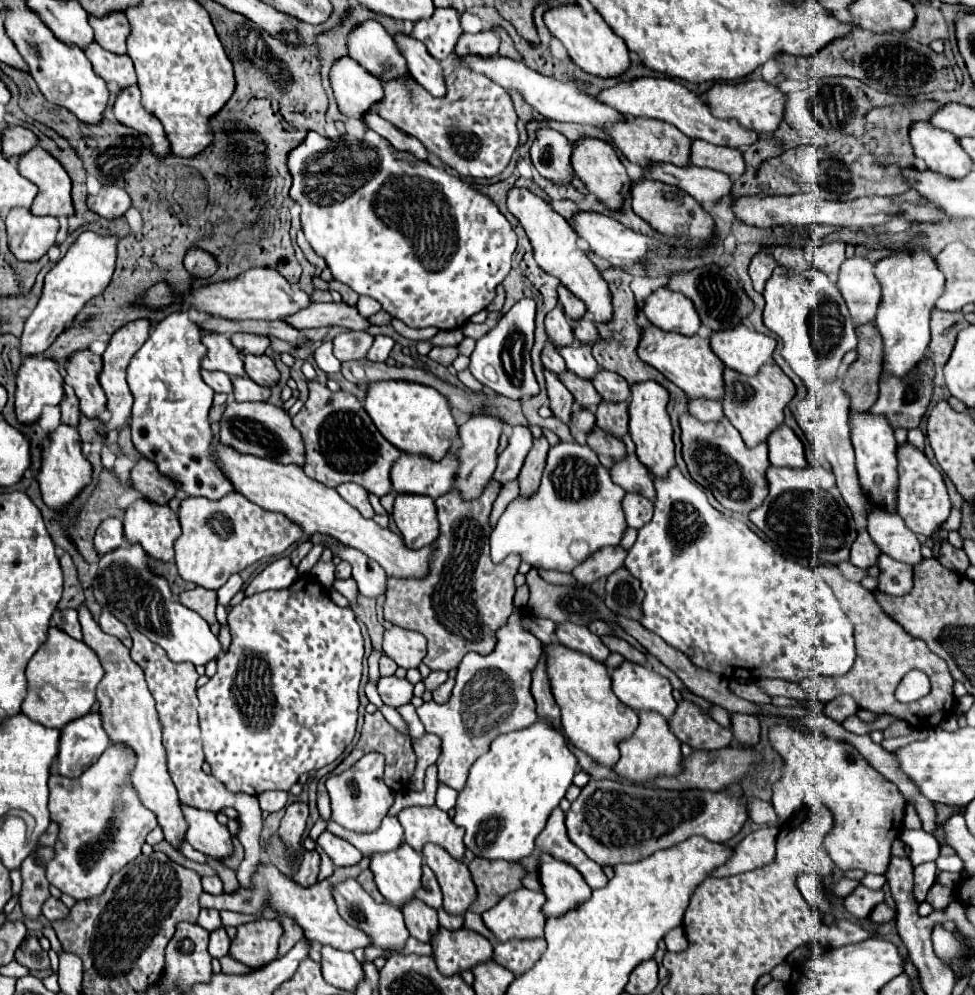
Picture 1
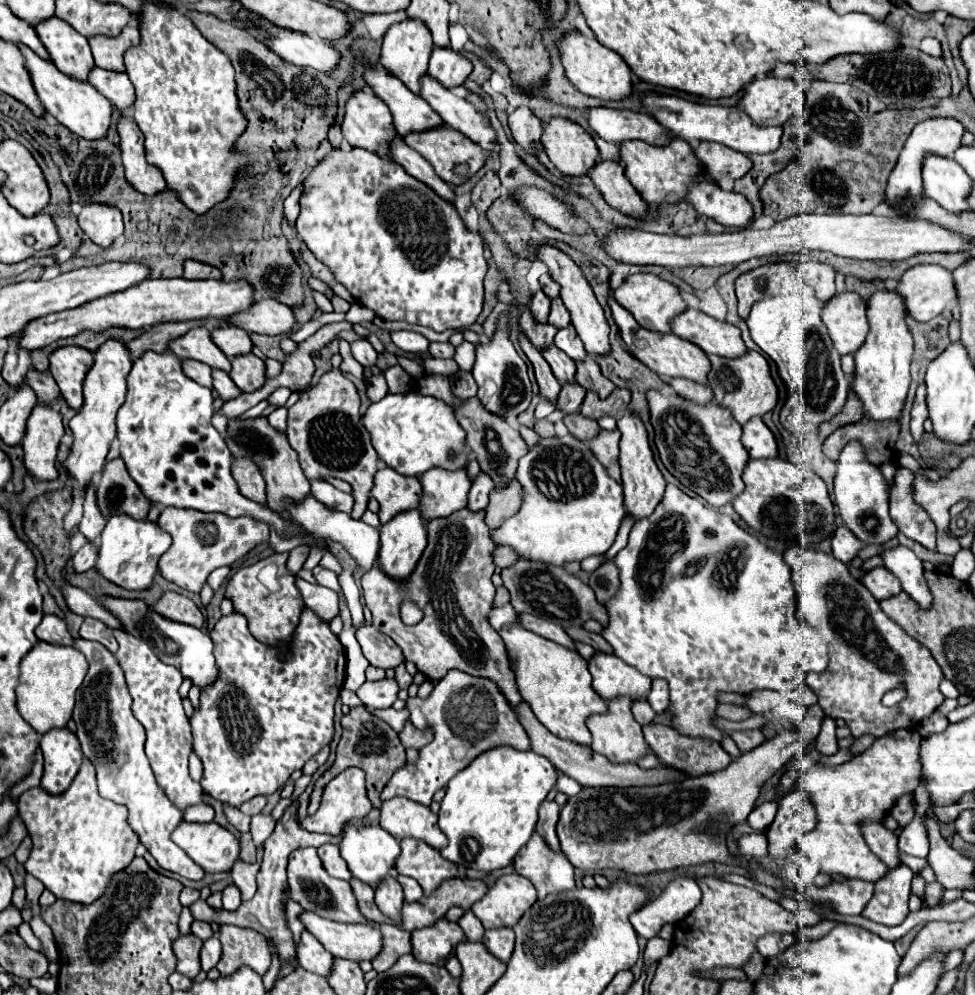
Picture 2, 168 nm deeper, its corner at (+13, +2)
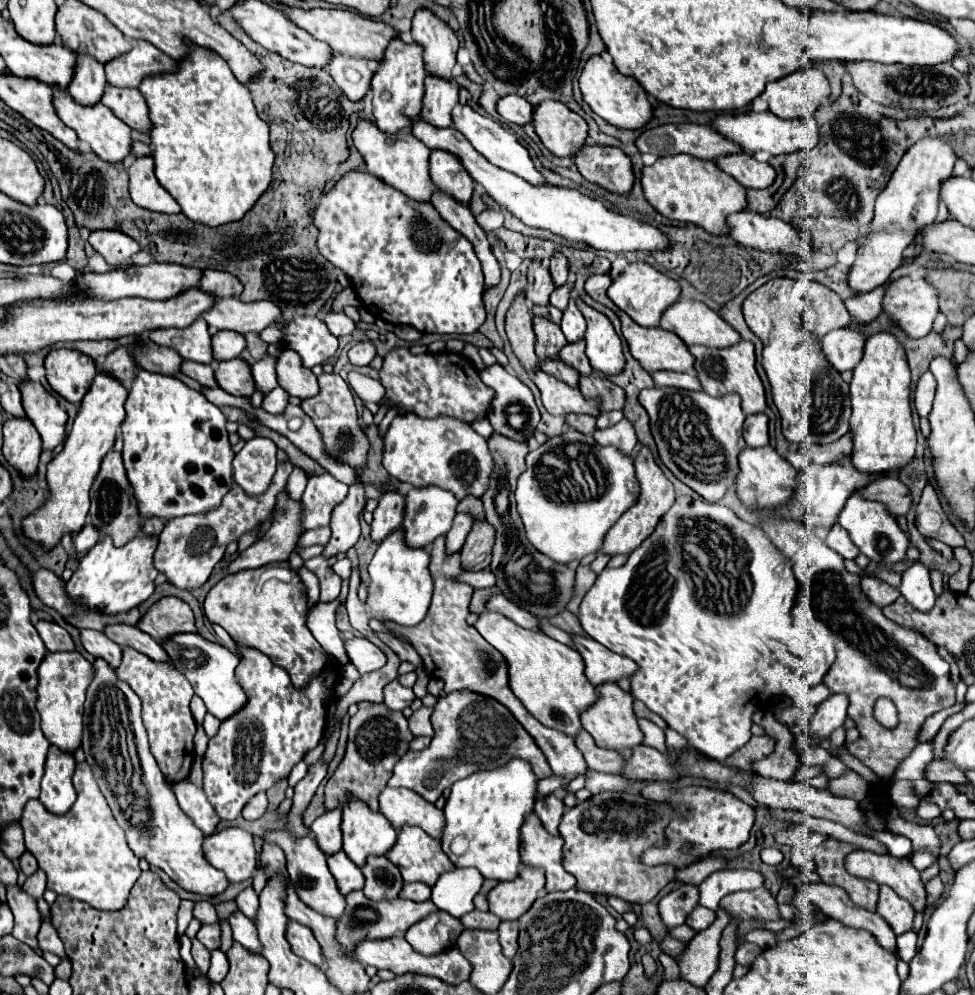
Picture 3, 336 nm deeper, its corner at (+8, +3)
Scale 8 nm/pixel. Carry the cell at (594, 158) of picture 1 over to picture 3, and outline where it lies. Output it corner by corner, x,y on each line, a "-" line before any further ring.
543,100
533,110
533,128
555,156
573,156
587,138
587,122
563,102

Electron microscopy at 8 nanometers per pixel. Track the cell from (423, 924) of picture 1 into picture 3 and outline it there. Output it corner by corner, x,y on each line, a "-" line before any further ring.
369,856
361,870
365,876
363,894
369,900
393,900
399,896
403,878
399,868
385,856

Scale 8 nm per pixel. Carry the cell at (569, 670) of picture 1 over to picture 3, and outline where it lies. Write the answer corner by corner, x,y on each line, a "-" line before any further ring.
481,612
473,626
495,650
505,656
509,666
509,688
521,704
543,726
575,736
581,730
579,714
597,700
595,686
585,678
581,656
577,656
573,648
563,646
541,632
525,630
497,612

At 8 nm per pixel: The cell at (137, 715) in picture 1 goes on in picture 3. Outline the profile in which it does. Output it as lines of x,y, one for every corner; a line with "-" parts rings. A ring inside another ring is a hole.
95,660
93,668
95,672
87,690
83,714
83,752
117,824
125,830
129,848
137,858
145,858
151,866
161,868
187,892
201,896
217,896
225,892
229,886
227,876
213,868
203,854
205,834
179,808
171,786
149,752
147,732
141,722
141,700
137,700
127,684
117,680
115,670
109,668
109,664
-
137,816
147,816
147,824
129,824
131,818

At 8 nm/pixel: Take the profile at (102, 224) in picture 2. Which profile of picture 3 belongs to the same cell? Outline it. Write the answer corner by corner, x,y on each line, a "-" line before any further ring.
91,232
89,244
113,268
133,266
133,256
141,250
141,246
135,240
129,240
129,236
121,232

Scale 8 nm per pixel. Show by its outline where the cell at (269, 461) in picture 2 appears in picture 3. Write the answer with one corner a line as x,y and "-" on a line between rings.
285,492
277,496
277,516
271,528
253,546
239,552
239,556
227,564
227,572
233,574
241,570
261,568
267,564
287,562
289,554
295,550
295,544
299,540
299,518
301,502
293,502

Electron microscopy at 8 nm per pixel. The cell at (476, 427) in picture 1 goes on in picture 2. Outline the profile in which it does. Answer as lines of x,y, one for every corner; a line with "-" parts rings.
444,467
428,469
420,481
424,485
424,501
420,505
420,511
426,521
432,517
448,517
448,513
454,513
456,509
468,505
468,467
454,471

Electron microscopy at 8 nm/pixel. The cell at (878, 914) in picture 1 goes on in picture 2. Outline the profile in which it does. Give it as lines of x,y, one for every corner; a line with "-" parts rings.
900,865
892,873
886,873
886,877
876,881
874,897
864,907
862,917
882,925
900,925
908,915
912,877
912,869
908,865

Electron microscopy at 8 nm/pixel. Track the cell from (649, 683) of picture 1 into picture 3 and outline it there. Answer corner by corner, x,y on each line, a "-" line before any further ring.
573,636
573,650
581,654
585,676
593,686
629,678
637,670
637,664
633,660
609,652
603,644
597,644
587,636

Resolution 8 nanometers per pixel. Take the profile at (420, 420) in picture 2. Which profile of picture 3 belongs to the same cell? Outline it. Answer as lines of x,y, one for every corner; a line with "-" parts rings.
405,414
395,416
385,434
383,468
399,482
415,488
439,486
453,492
457,500
463,500
465,496
481,498
487,492
489,478
493,474
493,458
489,454
487,440
469,424
447,420
447,416
437,420
421,420
419,416

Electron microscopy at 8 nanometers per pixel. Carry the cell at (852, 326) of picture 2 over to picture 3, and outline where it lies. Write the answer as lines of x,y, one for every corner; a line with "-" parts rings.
853,326
841,328
837,332
829,332
821,340
823,356
839,374
843,374
845,370
853,370
859,364
863,356
863,346
865,346
865,338

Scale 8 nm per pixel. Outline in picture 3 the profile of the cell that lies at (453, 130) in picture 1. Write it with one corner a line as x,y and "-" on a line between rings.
431,152
429,166
431,166
433,182
441,192
449,194
453,200
461,204
471,202
473,180
469,180
465,168
461,168
455,156
449,156
447,152

